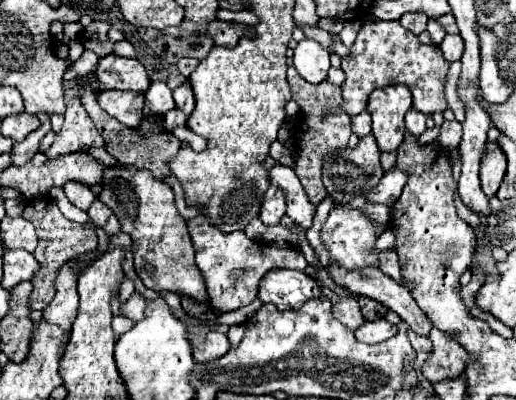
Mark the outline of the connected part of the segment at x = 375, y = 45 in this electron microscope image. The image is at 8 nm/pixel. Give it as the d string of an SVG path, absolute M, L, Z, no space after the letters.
M398 21L364 23L352 45L352 55L342 59L342 71L346 73L346 81L342 83L342 107L350 117L366 109L368 97L374 89L396 83L402 83L412 91L416 111L432 115L436 111L446 109L444 81L448 63L442 57L442 51L436 45L420 43L418 37L412 31L404 29Z

